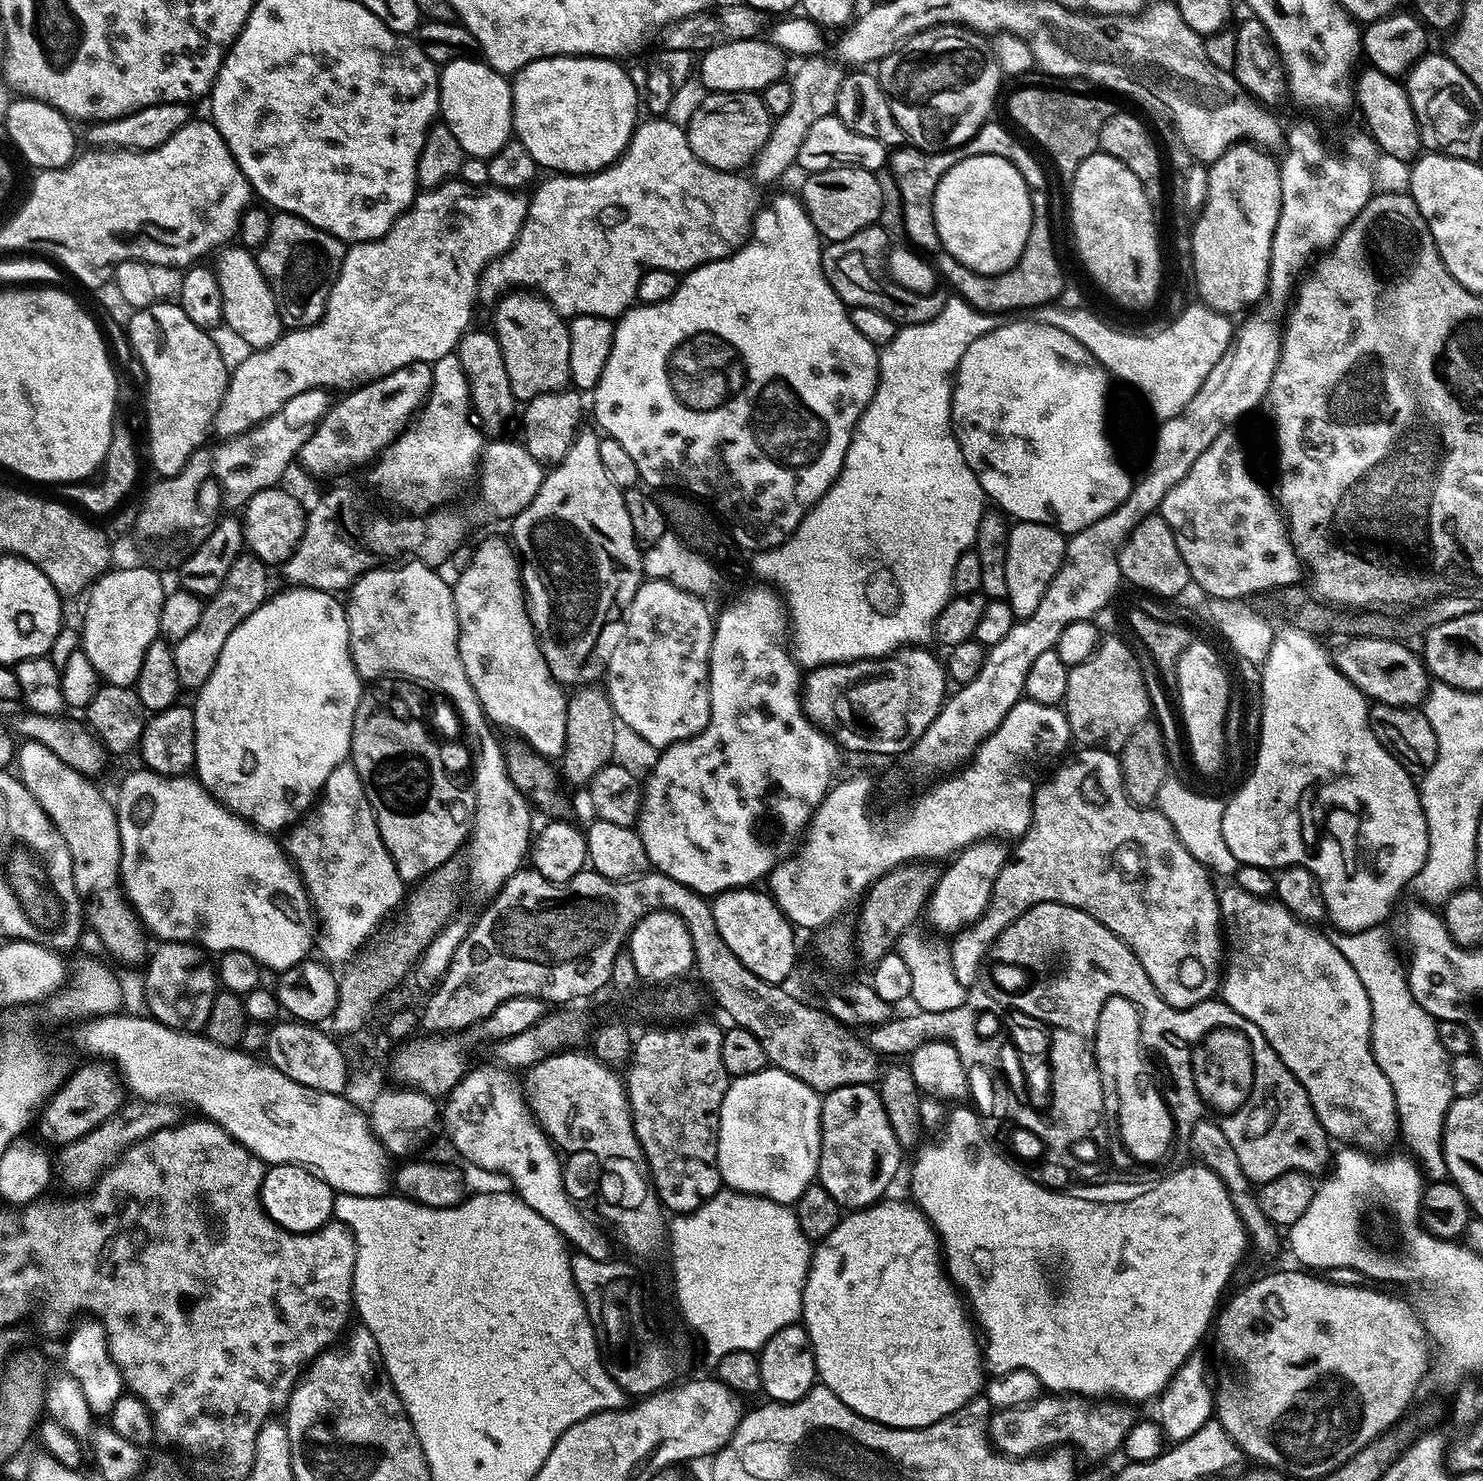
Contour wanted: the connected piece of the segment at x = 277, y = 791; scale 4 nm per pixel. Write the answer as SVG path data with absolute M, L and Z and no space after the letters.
M299 586L285 587L285 592L269 595L250 618L246 618L234 630L230 630L230 638L222 646L222 654L218 654L218 662L214 662L214 670L210 670L210 678L195 693L196 704L192 708L194 714L194 776L200 779L200 784L217 800L217 805L229 808L235 816L241 816L249 824L269 833L279 833L296 823L305 812L315 805L319 795L324 790L326 778L334 771L334 766L345 763L352 751L352 727L355 711L358 710L362 697L362 681L356 672L352 661L352 646L350 630L348 629L348 613L345 605L340 604L335 595L323 592L317 588L302 588Z

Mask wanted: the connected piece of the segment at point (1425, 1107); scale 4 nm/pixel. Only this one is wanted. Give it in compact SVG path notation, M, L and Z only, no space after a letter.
M1383 927L1367 928L1365 932L1354 932L1351 935L1336 934L1331 939L1334 946L1342 950L1342 958L1346 958L1350 966L1354 966L1354 974L1358 974L1362 986L1366 986L1372 1015L1372 1053L1378 1066L1382 1066L1382 1074L1386 1074L1386 1082L1390 1082L1390 1090L1394 1090L1399 1139L1402 1144L1404 1140L1405 1146L1412 1151L1411 1159L1429 1181L1444 1182L1449 1179L1444 1157L1444 1119L1454 1099L1450 1082L1452 1062L1438 1038L1436 1017L1422 1010L1422 1006L1418 1006L1408 985L1405 961L1400 961L1399 954L1392 949L1392 944L1384 931Z

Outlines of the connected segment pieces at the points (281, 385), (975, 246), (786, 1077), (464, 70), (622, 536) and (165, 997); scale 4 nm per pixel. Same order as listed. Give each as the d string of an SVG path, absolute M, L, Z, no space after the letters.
M453 178L436 188L421 191L416 199L413 200L412 205L390 226L390 230L386 230L386 234L382 234L382 238L351 245L345 251L342 270L330 290L320 321L317 324L311 324L308 328L293 328L285 331L269 348L257 348L249 351L247 353L249 356L237 368L233 367L231 369L228 377L228 390L224 395L223 402L220 403L220 410L216 415L215 435L217 432L217 437L227 438L237 436L243 432L249 432L254 425L261 424L266 418L283 412L286 402L290 402L290 398L294 398L294 394L302 394L306 390L314 390L315 388L325 390L344 388L340 390L351 390L369 384L372 380L382 378L402 366L410 366L411 364L431 365L438 358L453 355L456 345L459 344L465 332L469 331L471 324L468 323L472 320L472 307L478 304L480 276L484 272L485 266L494 258L498 258L508 251L515 244L518 234L522 230L522 222L528 213L529 202L529 197L523 195L525 193L520 190L497 188L489 183L482 186L470 186L465 180Z
M994 154L966 156L938 182L934 222L940 247L972 272L996 276L1018 262L1032 225L1028 184L1006 158Z
M771 1066L763 1068L758 1074L746 1074L729 1079L728 1089L722 1098L720 1107L720 1125L718 1126L718 1170L720 1179L731 1191L745 1192L755 1196L765 1196L779 1204L795 1205L796 1199L817 1179L820 1171L820 1101L821 1093L815 1092L806 1082L794 1078L794 1074L786 1074L786 1070L773 1068Z
M483 59L455 60L443 65L440 74L440 111L442 122L450 126L454 138L458 138L458 146L462 146L465 156L489 157L498 154L508 140L513 139L512 130L512 85L509 77L496 72Z
M584 430L577 435L566 458L545 475L538 494L534 494L529 504L511 521L510 540L522 561L528 613L536 627L536 637L540 639L540 649L550 672L562 686L584 686L591 681L588 679L592 672L584 668L584 663L591 658L608 624L612 607L615 604L627 606L645 579L642 548L634 534L634 526L630 526L624 492L606 475L602 457L598 455L601 437L592 432Z
M177 940L157 943L143 969L147 1015L179 1032L203 1033L208 1026L210 1006L214 1006L218 991L217 969L208 959L209 953L198 944L183 944Z

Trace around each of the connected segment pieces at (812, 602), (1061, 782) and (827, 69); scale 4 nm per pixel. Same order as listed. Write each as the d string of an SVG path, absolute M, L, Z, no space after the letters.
M955 294L945 299L944 309L940 311L938 318L921 324L903 325L897 331L896 337L879 349L880 380L876 384L876 396L868 403L868 408L861 414L856 429L852 431L852 441L846 450L842 470L836 475L836 481L829 486L824 497L810 511L805 512L802 522L787 540L777 548L767 548L751 557L753 570L764 579L761 581L775 586L782 593L786 616L790 621L790 632L792 628L790 651L801 669L811 670L824 664L850 664L853 660L879 660L899 653L909 646L920 646L928 642L924 640L933 639L938 614L942 614L942 610L954 595L954 566L958 566L961 554L975 545L978 522L982 522L986 511L986 497L982 486L974 470L970 470L952 427L954 377L957 366L962 362L962 354L966 354L970 342L982 338L982 334L993 332L997 326L998 320L993 313L979 312Z
M1084 746L1078 751L1081 752L1074 753L1075 751L1073 751L1055 769L1057 772L1045 784L1043 781L1032 795L1032 821L1023 836L1019 837L1017 844L1020 845L1016 849L1014 847L1011 849L1008 861L1002 866L998 878L994 882L994 890L990 894L990 902L986 906L986 910L973 924L968 924L961 932L957 932L951 937L948 953L950 954L950 966L954 972L954 978L958 978L958 982L965 990L971 989L971 984L980 976L980 963L983 962L984 956L986 960L993 942L998 938L998 934L1002 934L1002 930L1006 930L1006 926L1010 926L1014 921L1021 919L1024 912L1033 908L1035 904L1054 902L1055 904L1074 906L1078 910L1090 914L1090 918L1102 922L1102 926L1106 926L1106 930L1110 930L1119 940L1126 942L1126 946L1130 946L1130 950L1138 958L1138 962L1142 962L1142 970L1146 970L1154 990L1160 995L1162 1001L1175 1008L1189 1008L1202 1003L1215 993L1212 992L1215 988L1217 991L1222 980L1220 902L1217 889L1212 889L1213 877L1208 869L1203 868L1192 857L1190 850L1186 850L1186 846L1182 846L1178 834L1159 810L1152 806L1137 806L1128 799L1128 795L1124 792L1124 775L1120 769L1117 753L1105 751L1099 746Z
M817 54L801 59L797 63L800 65L797 66L796 73L790 76L790 83L794 90L790 110L786 110L786 114L775 117L772 132L762 146L762 150L756 155L754 169L756 168L757 181L776 180L788 167L793 167L798 158L798 149L802 147L802 138L806 138L810 126L814 126L818 118L826 118L835 113L838 86L842 86L842 78L846 72L835 59L832 60L827 60L823 54Z

